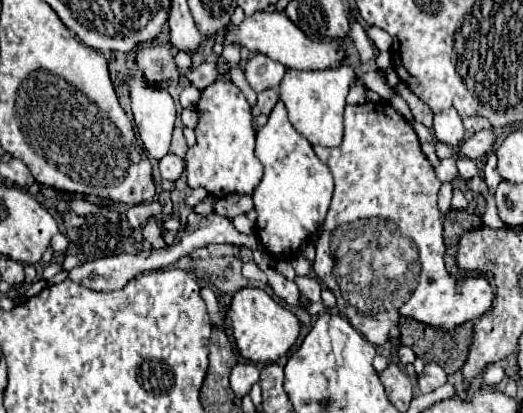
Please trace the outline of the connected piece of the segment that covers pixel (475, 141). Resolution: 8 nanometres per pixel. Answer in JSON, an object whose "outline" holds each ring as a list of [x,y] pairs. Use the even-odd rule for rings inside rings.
{"outline":[[[481,130],[481,132],[475,132],[471,138],[463,140],[463,144],[459,146],[455,158],[459,156],[465,156],[465,158],[471,158],[471,160],[477,160],[477,158],[483,158],[485,154],[489,154],[493,150],[493,144],[495,144],[495,132],[493,130]]]}

